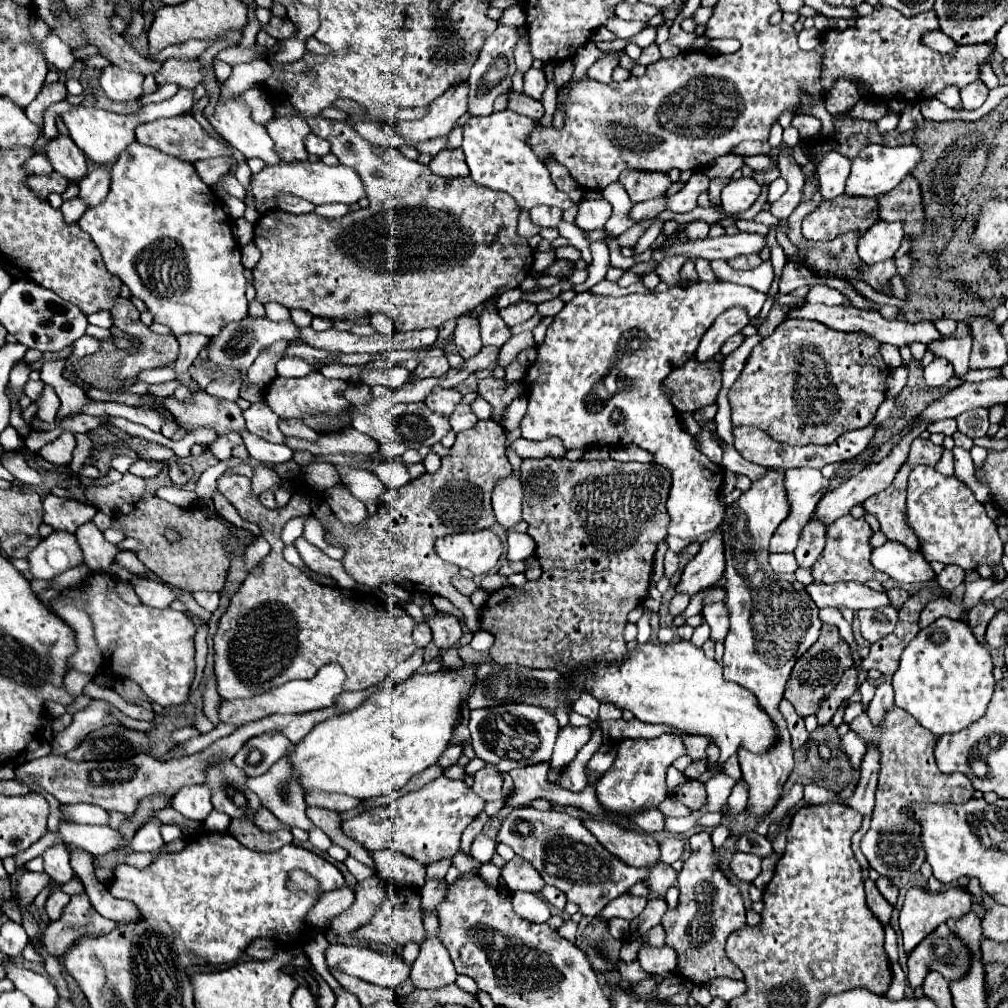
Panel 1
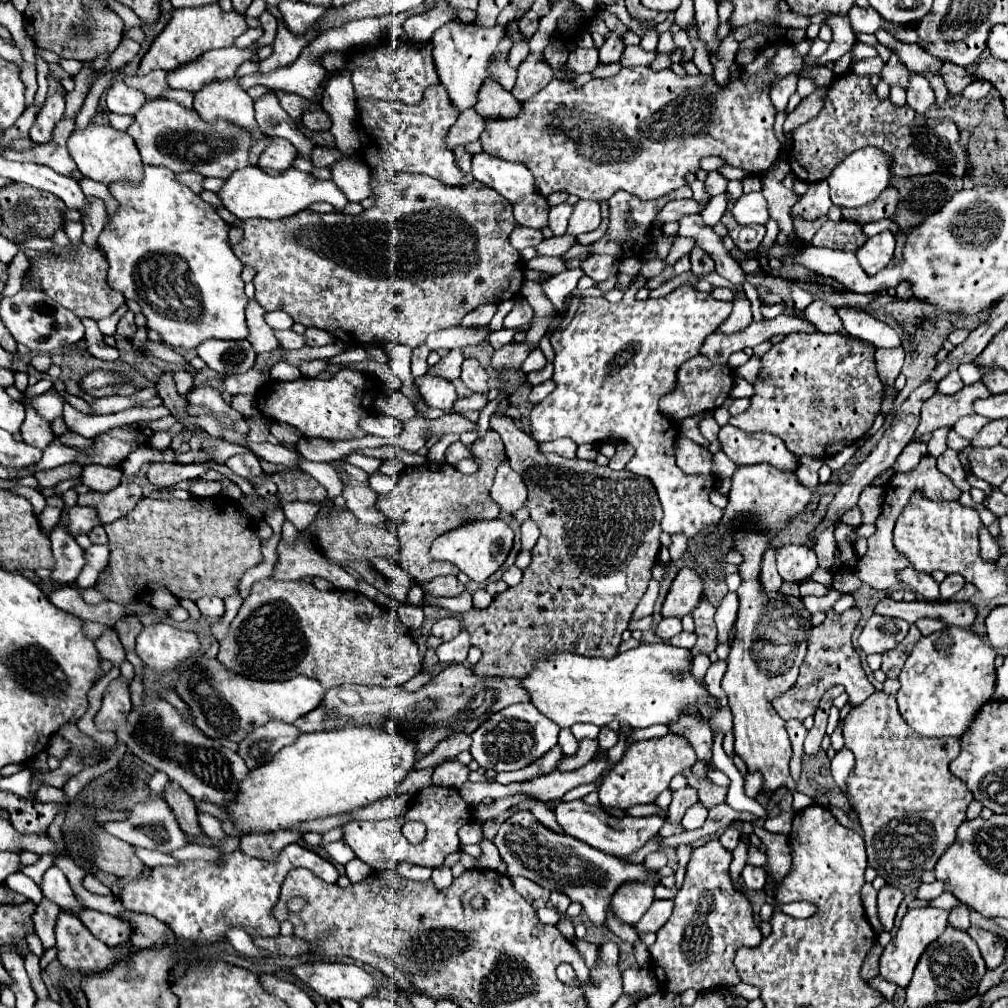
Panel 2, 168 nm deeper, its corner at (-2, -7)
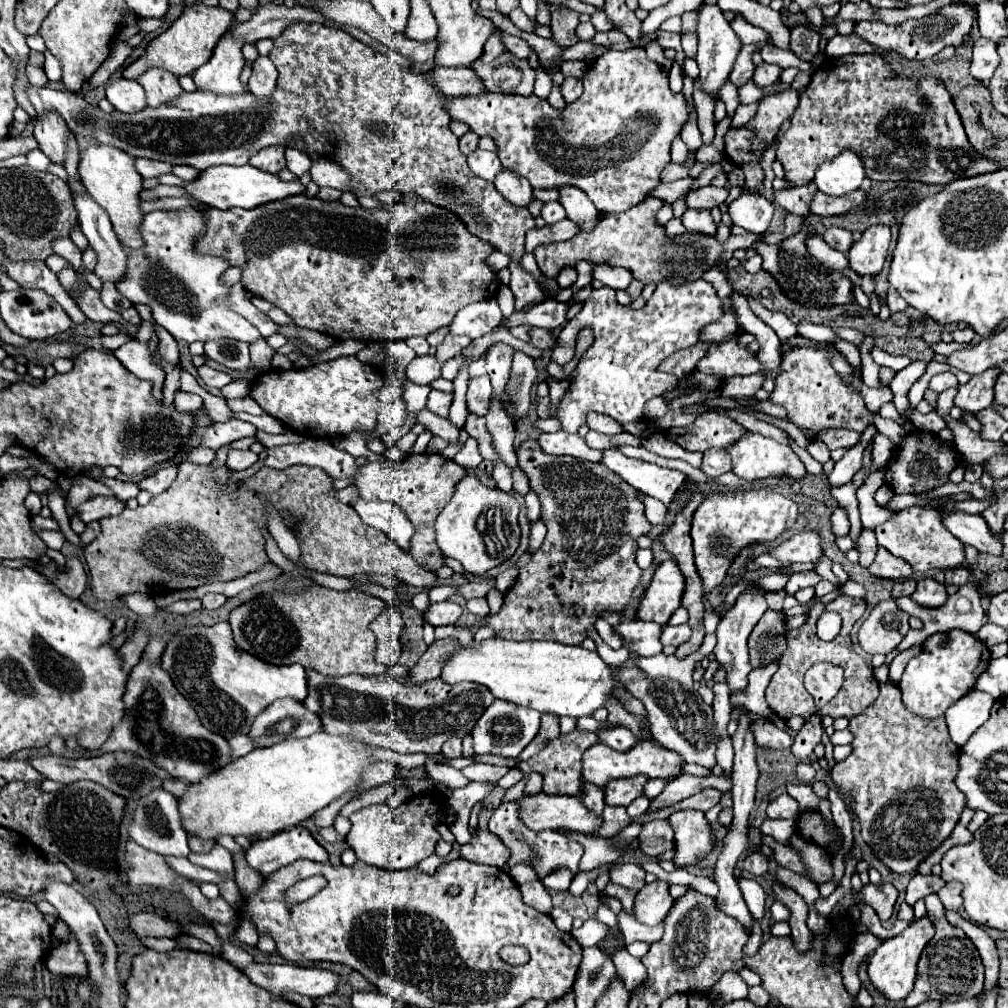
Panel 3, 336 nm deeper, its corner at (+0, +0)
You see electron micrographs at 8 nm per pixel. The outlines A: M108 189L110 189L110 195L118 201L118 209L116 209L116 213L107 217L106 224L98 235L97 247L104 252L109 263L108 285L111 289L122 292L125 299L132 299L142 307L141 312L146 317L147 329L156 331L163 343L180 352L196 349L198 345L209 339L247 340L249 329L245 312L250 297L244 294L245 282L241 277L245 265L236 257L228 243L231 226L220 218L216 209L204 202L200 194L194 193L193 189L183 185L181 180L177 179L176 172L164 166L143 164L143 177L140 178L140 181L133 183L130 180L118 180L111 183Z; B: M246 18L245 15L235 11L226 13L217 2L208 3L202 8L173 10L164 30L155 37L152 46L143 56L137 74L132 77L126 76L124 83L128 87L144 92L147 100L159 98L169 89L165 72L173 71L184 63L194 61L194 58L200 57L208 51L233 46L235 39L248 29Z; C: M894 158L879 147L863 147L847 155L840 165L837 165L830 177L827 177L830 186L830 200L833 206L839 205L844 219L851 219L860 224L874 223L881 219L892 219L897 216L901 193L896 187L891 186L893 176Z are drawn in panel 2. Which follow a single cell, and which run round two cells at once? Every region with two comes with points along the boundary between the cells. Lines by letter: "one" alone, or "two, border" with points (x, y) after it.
A: one
B: two, border (164, 72), (159, 67), (145, 75), (137, 75)
C: two, border (890, 186), (876, 200), (868, 204), (841, 208)

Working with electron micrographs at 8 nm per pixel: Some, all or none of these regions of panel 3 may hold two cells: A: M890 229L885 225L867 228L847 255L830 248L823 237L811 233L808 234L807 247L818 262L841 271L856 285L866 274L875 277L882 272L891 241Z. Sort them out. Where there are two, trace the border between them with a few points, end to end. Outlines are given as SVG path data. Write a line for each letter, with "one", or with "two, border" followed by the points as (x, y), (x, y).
A: two, border (847, 255), (848, 266), (861, 276)

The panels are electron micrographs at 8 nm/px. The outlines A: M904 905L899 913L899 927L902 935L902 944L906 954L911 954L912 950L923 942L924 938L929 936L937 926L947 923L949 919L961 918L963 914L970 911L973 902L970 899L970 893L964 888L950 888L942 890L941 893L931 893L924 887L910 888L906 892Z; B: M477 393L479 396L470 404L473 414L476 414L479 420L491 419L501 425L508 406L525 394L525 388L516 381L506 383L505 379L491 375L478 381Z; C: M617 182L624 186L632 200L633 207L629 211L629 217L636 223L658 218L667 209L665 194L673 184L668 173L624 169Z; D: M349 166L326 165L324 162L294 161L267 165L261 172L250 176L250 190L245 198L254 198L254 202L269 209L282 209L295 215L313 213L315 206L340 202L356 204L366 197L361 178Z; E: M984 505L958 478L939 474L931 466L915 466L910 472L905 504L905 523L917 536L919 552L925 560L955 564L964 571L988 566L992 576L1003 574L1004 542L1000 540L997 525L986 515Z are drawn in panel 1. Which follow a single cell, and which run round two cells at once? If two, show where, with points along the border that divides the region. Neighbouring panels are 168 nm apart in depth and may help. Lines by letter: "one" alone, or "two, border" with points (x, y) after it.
A: one
B: two, border (479, 394), (491, 407), (491, 418)
C: two, border (664, 197), (654, 197), (633, 204)
D: two, border (315, 205), (307, 199), (296, 195), (281, 193), (276, 199), (277, 207)
E: one

